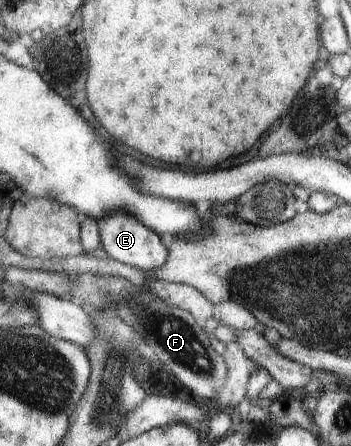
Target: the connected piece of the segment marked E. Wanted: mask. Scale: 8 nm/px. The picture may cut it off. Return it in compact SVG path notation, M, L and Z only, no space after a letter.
M109 212L96 222L99 232L99 247L103 248L107 257L149 273L165 261L167 255L166 239L137 221L131 214Z

